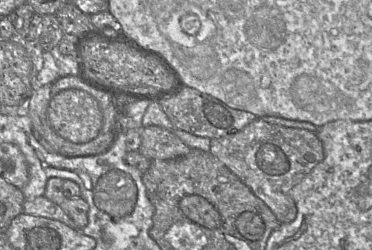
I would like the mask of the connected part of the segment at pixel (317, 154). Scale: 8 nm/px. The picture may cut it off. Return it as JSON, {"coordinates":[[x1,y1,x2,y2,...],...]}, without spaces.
{"coordinates":[[255,120,235,133,211,139,210,153,272,210,280,224,290,223,297,215,290,190,324,159,323,144,315,133,263,120]]}

